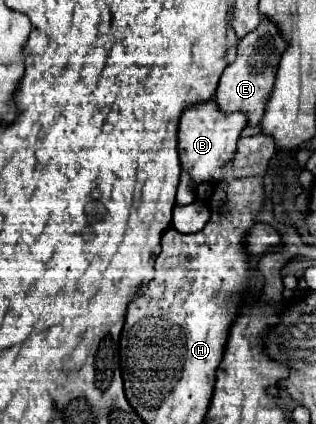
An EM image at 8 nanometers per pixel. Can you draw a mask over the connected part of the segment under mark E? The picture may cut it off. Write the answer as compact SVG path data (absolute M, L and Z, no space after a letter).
M263 16L261 26L257 26L251 34L247 34L239 46L237 46L237 58L233 64L229 64L219 80L215 100L219 102L219 108L225 112L243 110L247 114L249 124L259 124L265 112L265 106L271 98L275 74L279 60L287 48L287 42L275 22L271 22L267 16Z

